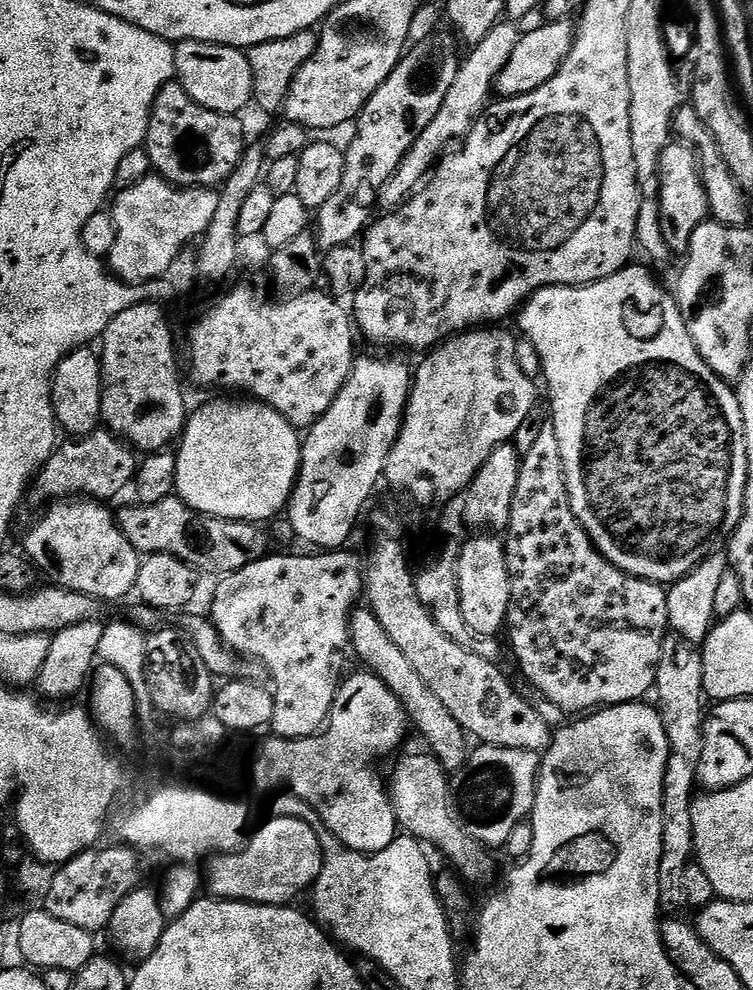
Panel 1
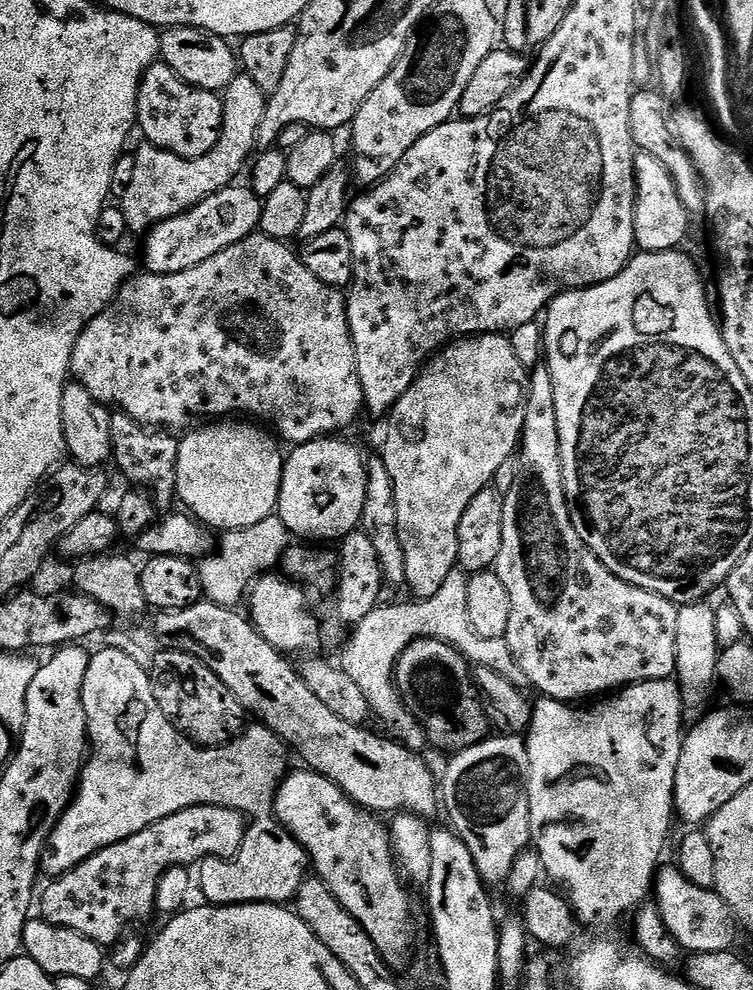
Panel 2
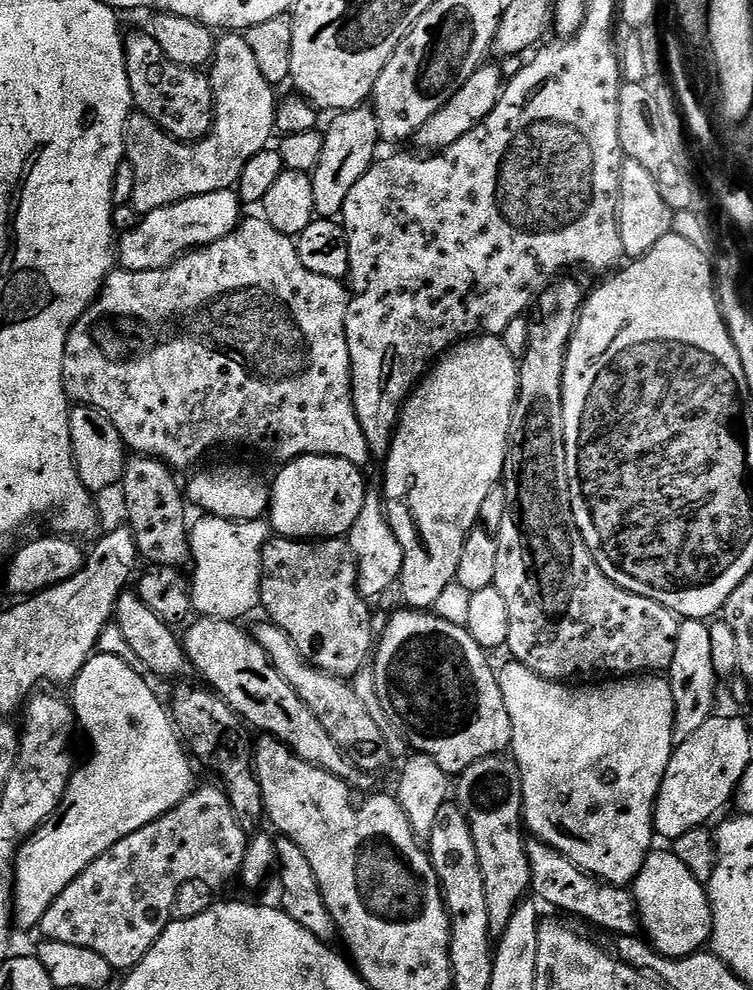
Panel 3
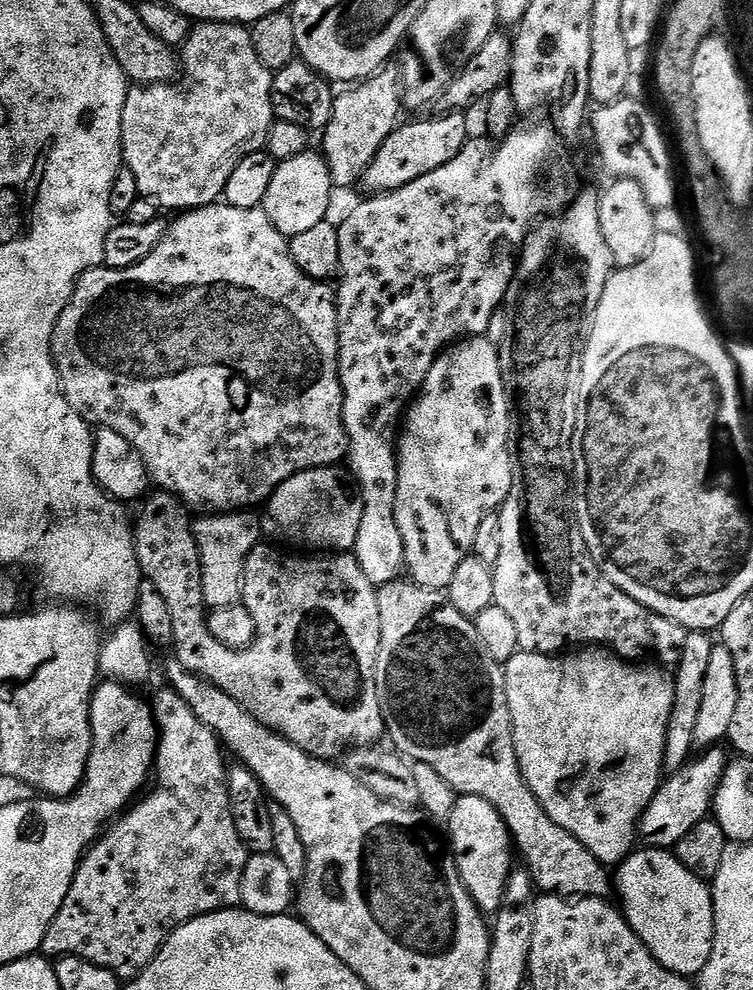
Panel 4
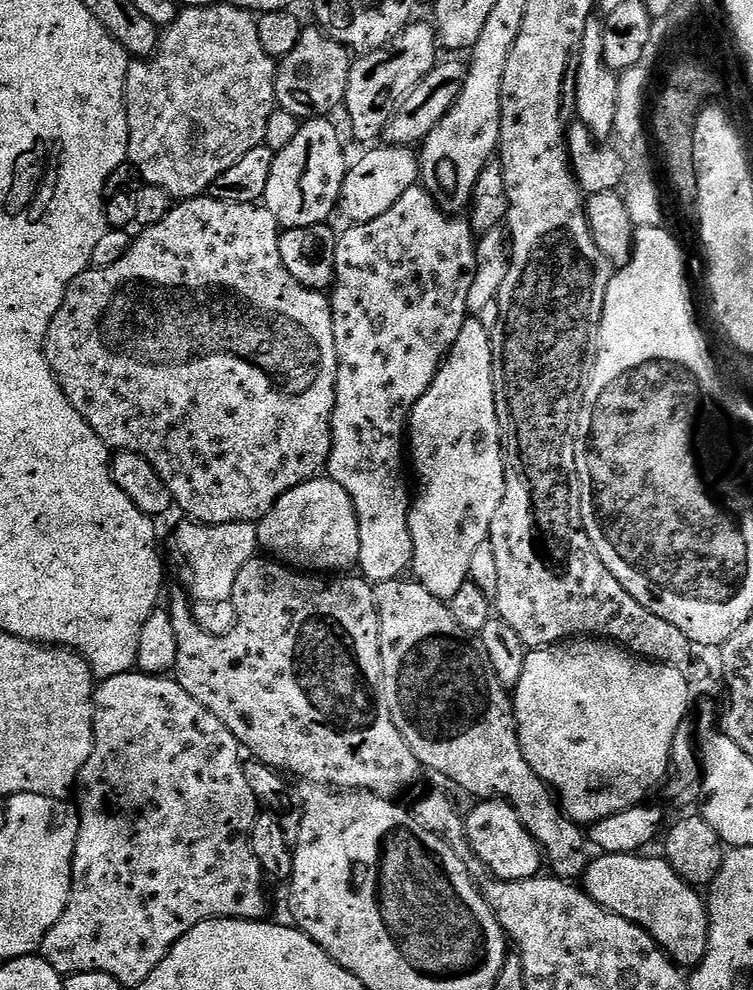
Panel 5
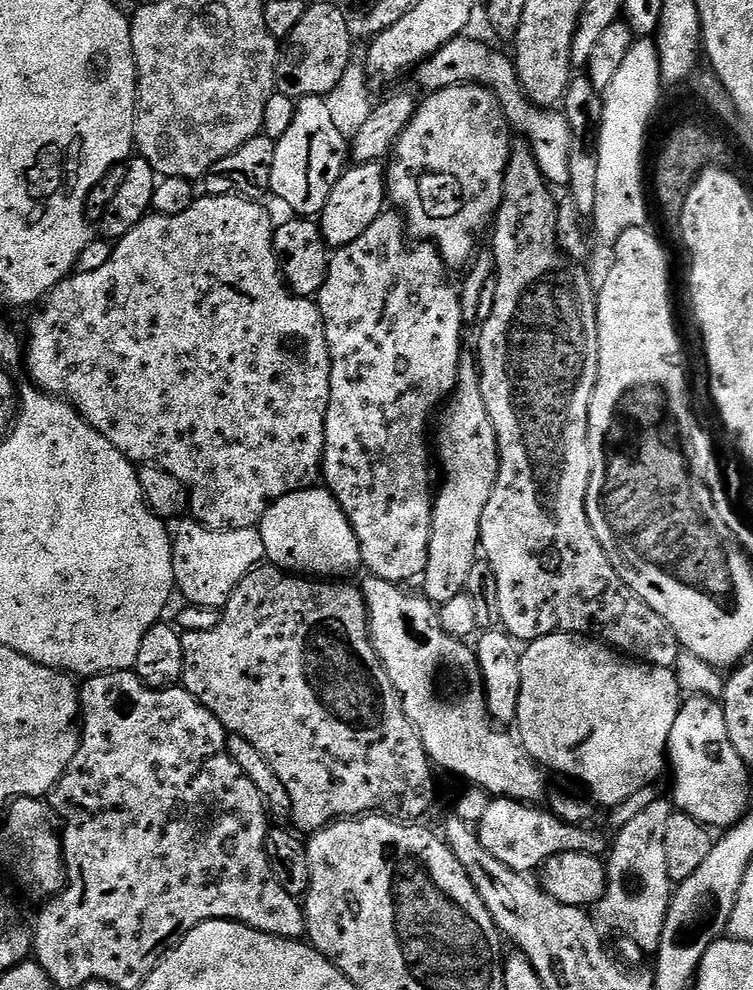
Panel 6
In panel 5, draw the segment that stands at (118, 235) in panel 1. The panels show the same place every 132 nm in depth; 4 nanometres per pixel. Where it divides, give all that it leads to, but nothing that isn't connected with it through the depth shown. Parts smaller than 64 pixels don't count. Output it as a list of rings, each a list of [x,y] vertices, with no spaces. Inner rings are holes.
[[[214,2],[210,6],[194,6],[193,8],[181,7],[178,18],[170,22],[170,26],[160,32],[160,45],[156,54],[147,58],[136,58],[129,63],[124,87],[124,101],[128,111],[128,159],[129,165],[140,171],[141,181],[150,187],[161,187],[173,201],[193,200],[196,196],[205,195],[212,184],[242,154],[250,154],[250,150],[261,147],[266,138],[266,122],[270,122],[270,114],[275,112],[276,103],[276,69],[277,61],[262,48],[262,41],[258,38],[258,19],[249,9],[230,6],[226,2]]]

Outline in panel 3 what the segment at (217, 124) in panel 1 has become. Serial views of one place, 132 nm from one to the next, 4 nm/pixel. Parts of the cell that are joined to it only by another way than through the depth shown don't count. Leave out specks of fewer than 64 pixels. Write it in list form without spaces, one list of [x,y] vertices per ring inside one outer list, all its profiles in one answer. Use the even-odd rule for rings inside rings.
[[[129,31],[124,37],[124,53],[135,111],[149,116],[175,140],[195,142],[211,132],[212,125],[216,123],[216,103],[208,77],[203,71],[170,62],[162,46],[158,46],[158,42],[154,42],[147,31]]]

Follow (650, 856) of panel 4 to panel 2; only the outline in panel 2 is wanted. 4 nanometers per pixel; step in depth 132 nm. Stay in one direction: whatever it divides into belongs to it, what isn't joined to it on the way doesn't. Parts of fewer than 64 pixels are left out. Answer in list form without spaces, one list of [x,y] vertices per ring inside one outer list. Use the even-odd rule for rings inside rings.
[[[661,867],[654,876],[654,907],[659,913],[660,921],[666,926],[666,930],[680,943],[681,949],[685,953],[694,952],[727,952],[732,945],[732,924],[734,928],[734,917],[728,910],[728,905],[724,899],[710,888],[694,886],[694,882],[687,880],[680,872],[679,867]]]

